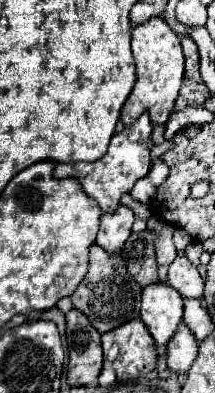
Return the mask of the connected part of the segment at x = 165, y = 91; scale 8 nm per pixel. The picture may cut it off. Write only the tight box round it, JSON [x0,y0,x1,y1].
[120,17,184,127]

